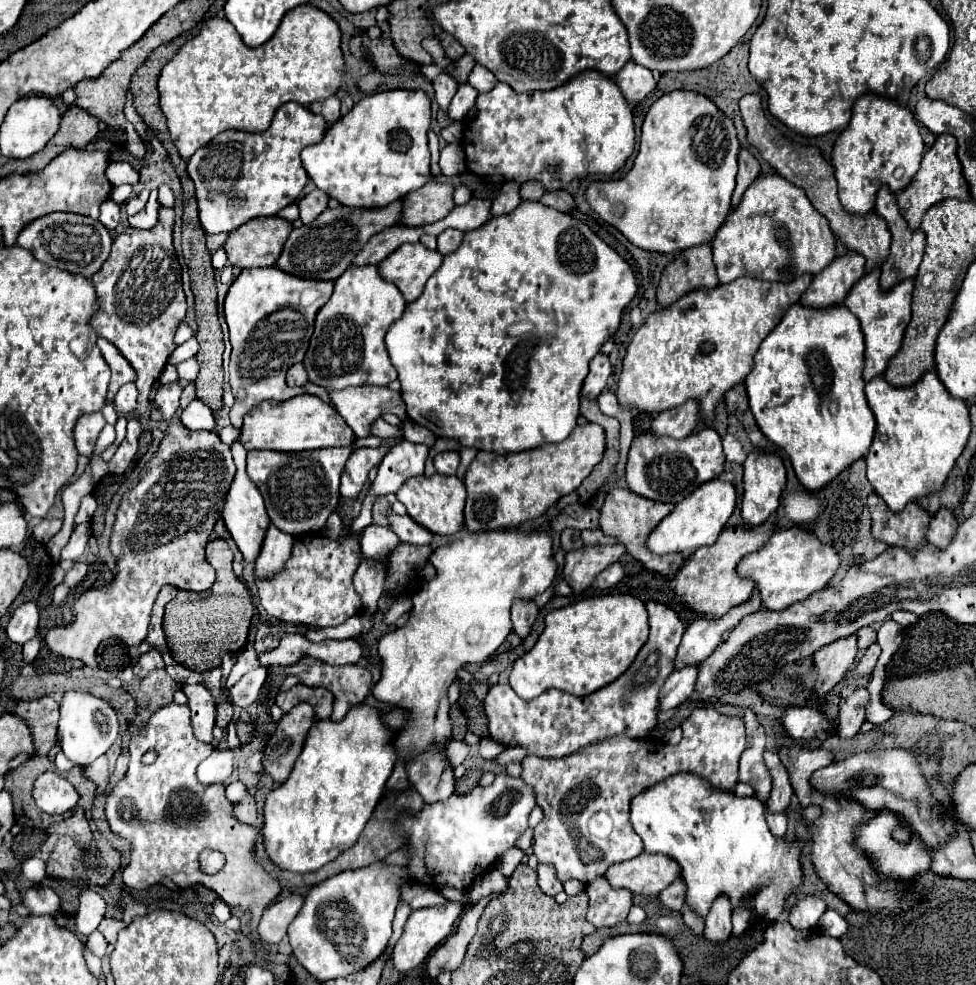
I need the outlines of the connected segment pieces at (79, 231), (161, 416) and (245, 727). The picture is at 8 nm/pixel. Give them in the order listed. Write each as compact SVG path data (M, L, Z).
M49 213L43 219L29 223L17 237L17 245L29 249L41 263L73 275L85 275L87 279L101 269L111 253L111 243L111 233L99 221L77 213Z
M177 381L167 383L167 385L159 385L159 387L157 387L155 399L153 399L153 403L155 403L153 409L155 409L159 421L171 419L173 413L179 409L181 391L183 391L183 387L181 387Z
M237 721L237 737L241 741L241 745L249 743L253 739L253 723L245 723L245 721Z

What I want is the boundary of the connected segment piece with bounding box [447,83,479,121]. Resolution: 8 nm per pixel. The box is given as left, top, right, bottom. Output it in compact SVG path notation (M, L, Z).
M463 83L463 85L459 85L459 89L457 89L457 93L455 93L455 97L451 99L451 105L449 105L449 119L451 121L461 121L467 113L469 113L469 109L475 105L475 99L477 99L477 91L469 85L469 83Z

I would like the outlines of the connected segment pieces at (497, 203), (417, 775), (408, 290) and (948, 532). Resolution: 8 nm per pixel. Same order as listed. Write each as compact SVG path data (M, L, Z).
M505 183L501 189L499 189L499 195L495 197L493 201L493 215L503 215L503 213L511 213L517 205L521 203L521 197L519 197L519 183Z
M429 749L407 765L409 781L425 803L445 801L455 791L453 767L445 757L445 749Z
M421 243L401 245L379 263L381 277L395 283L407 303L413 303L425 289L427 279L441 267L443 255Z
M941 507L929 521L929 527L927 527L927 541L937 545L937 547L945 547L953 535L955 535L955 529L957 529L957 519L953 515L951 509L947 507Z

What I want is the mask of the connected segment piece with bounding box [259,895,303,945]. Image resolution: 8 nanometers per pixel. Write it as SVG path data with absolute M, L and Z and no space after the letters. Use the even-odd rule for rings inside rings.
M291 895L291 897L285 897L285 899L269 905L259 921L261 939L265 943L277 945L287 935L287 927L291 923L291 919L295 919L295 915L299 913L301 903L303 903L303 897Z

